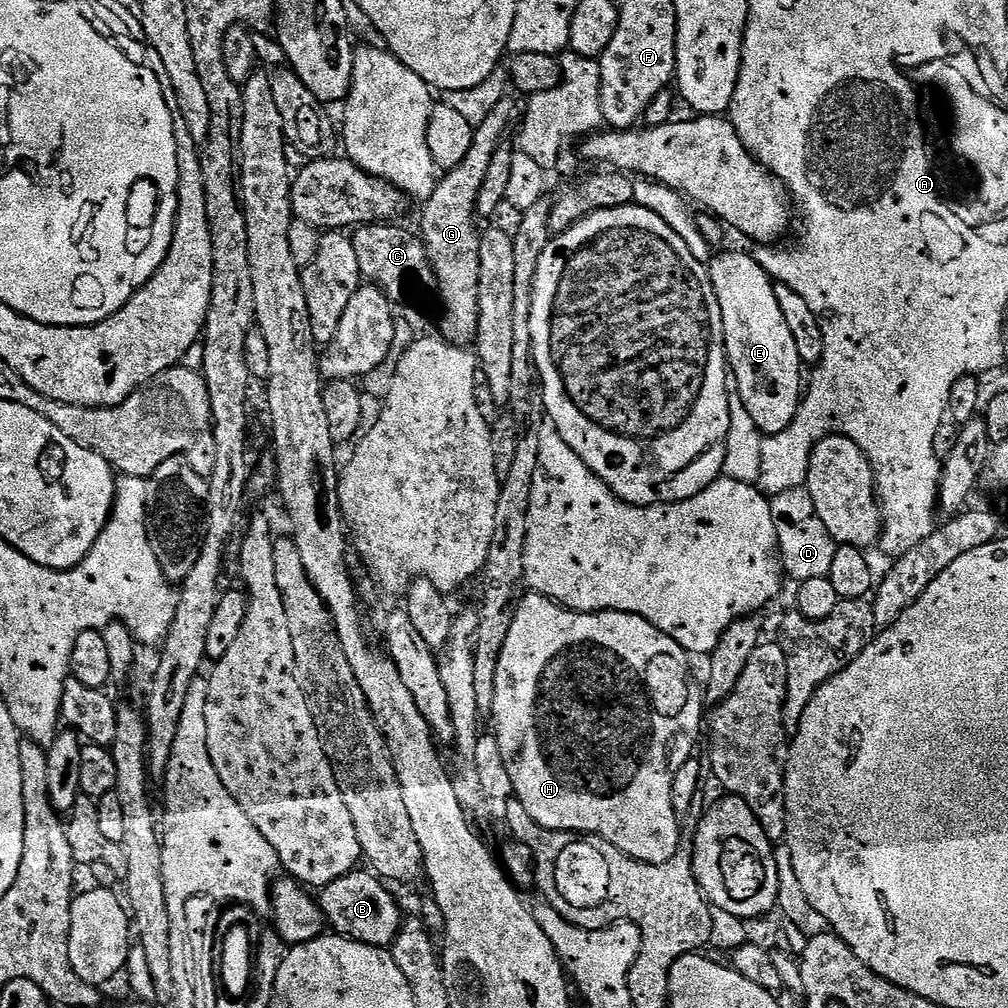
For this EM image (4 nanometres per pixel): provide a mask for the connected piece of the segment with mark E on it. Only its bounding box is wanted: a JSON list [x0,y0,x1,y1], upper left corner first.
[710,252,802,436]

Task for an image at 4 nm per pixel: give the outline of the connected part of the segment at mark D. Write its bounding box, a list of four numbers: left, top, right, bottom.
[771,488,838,583]

